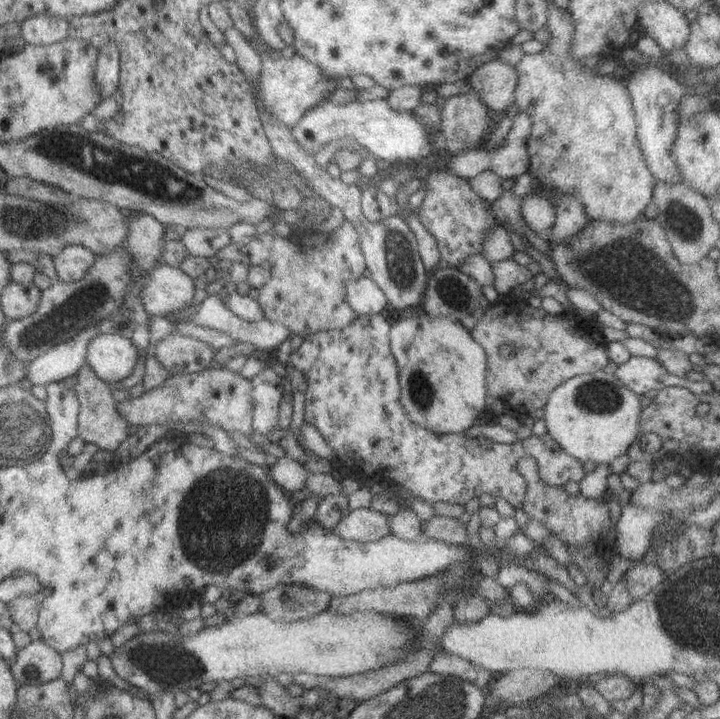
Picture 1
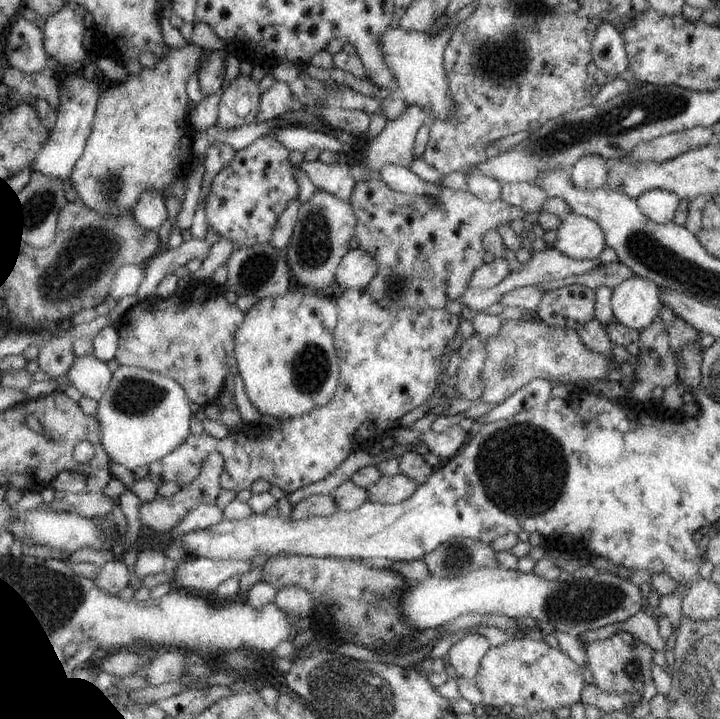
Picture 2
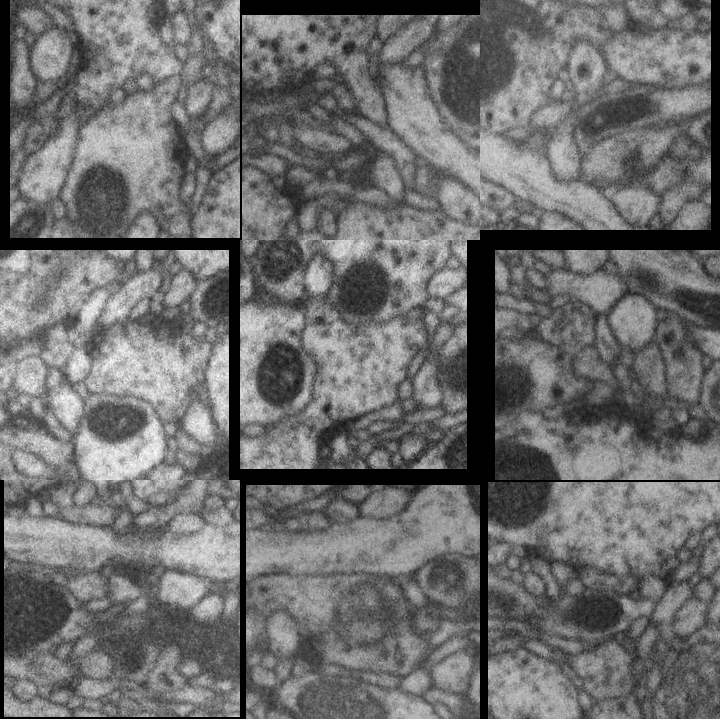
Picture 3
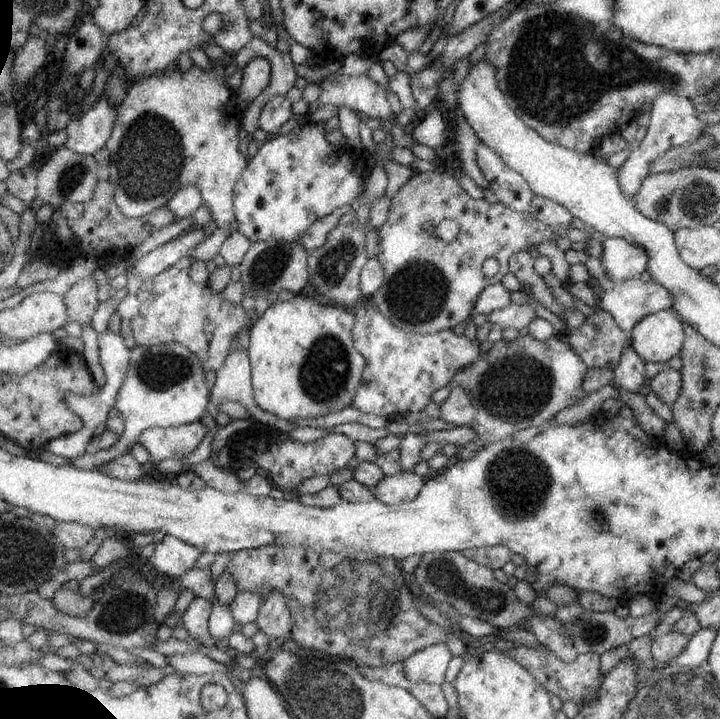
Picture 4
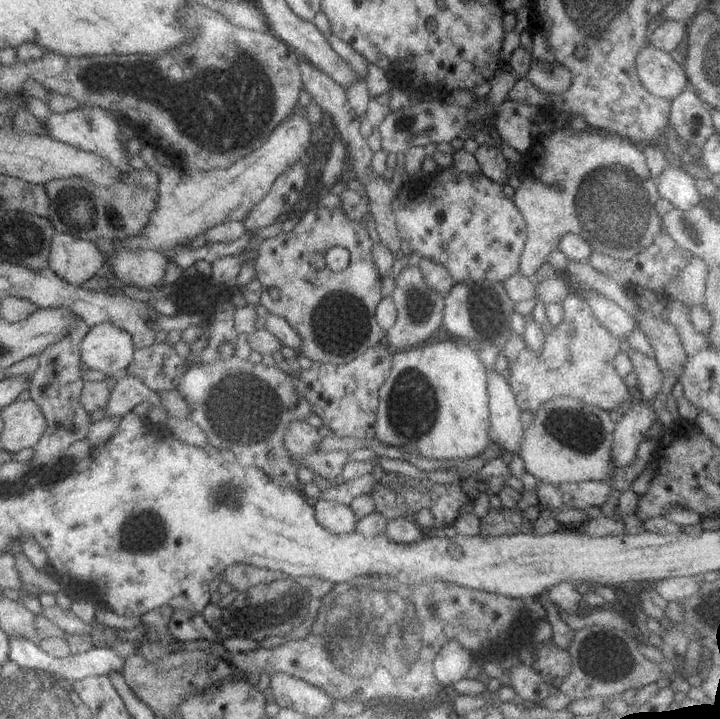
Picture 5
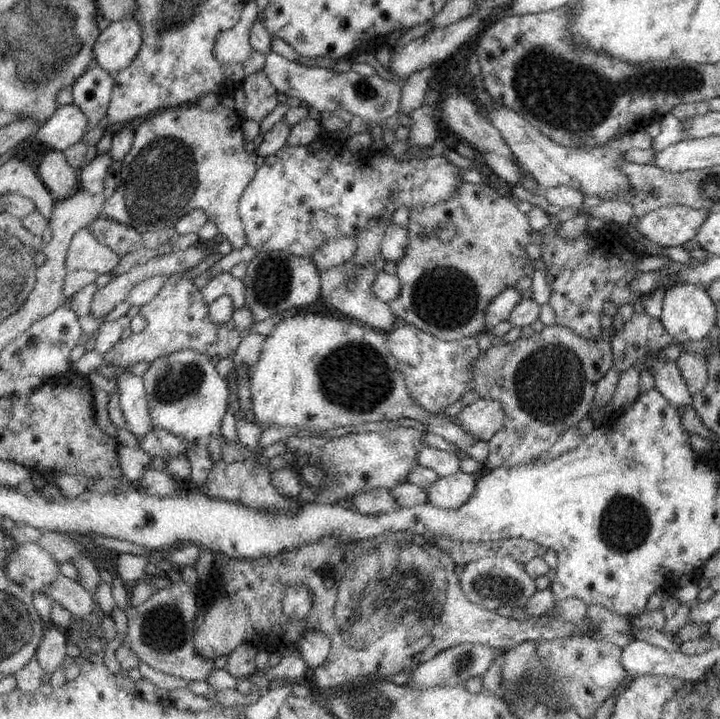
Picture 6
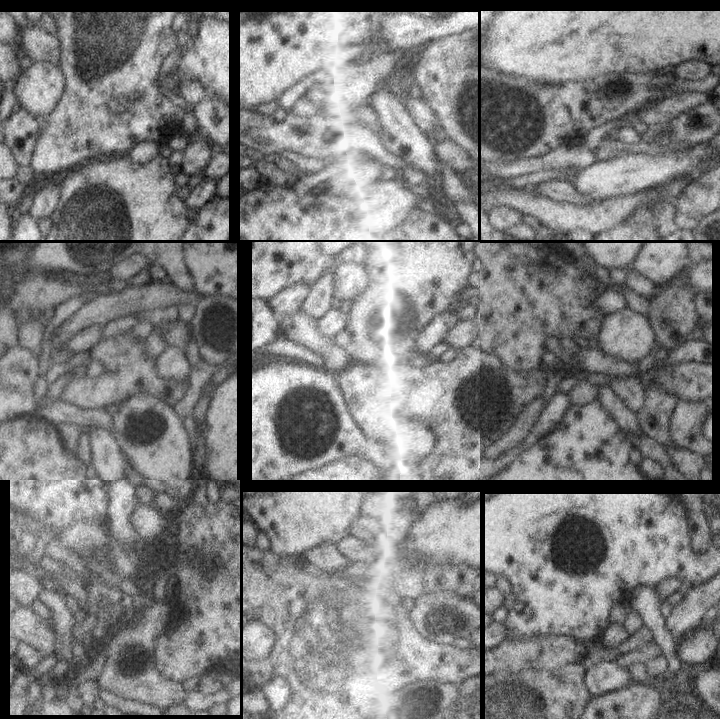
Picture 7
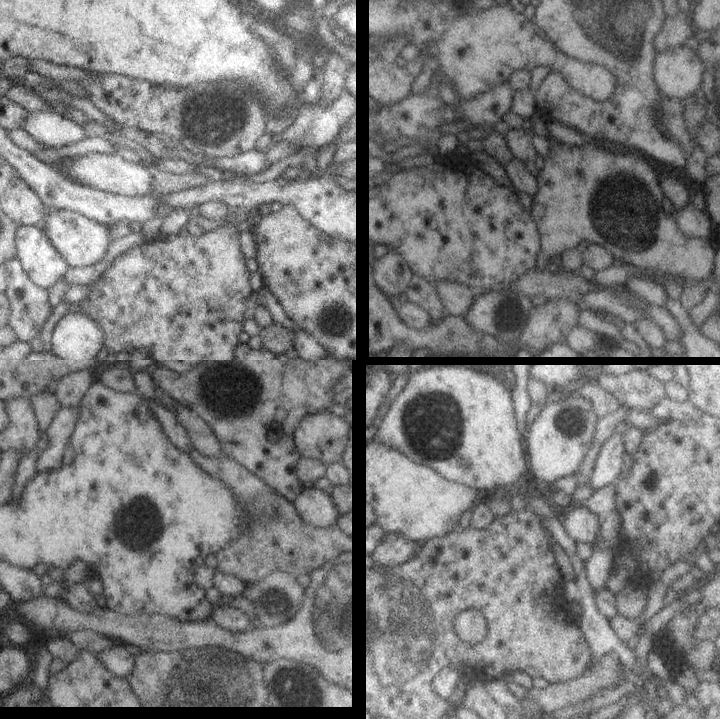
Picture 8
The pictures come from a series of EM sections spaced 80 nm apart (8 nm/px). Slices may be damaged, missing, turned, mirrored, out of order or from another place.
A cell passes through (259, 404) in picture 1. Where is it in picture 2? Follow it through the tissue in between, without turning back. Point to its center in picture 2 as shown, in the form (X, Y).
(469, 382)

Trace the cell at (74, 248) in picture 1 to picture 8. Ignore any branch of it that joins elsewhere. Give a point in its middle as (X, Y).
(45, 266)

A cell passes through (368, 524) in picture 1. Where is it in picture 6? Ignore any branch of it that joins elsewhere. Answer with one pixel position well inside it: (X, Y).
(452, 492)

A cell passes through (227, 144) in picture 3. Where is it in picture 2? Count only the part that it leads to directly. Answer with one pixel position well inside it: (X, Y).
(240, 104)

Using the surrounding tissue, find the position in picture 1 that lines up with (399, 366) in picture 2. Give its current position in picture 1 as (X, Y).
(339, 396)

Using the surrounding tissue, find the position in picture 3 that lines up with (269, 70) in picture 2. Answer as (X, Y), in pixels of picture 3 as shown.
(251, 97)

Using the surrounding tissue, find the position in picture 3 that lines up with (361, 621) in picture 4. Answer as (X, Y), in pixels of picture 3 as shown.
(372, 638)

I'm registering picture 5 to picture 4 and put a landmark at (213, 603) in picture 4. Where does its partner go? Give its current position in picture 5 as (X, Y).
(518, 644)

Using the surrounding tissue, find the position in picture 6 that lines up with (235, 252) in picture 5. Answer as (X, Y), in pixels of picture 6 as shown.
(557, 219)

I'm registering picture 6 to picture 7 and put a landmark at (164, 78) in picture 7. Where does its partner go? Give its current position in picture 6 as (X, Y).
(234, 35)

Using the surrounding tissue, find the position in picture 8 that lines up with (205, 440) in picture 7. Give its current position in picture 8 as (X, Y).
(516, 436)

